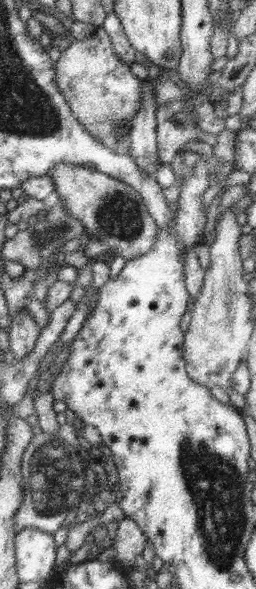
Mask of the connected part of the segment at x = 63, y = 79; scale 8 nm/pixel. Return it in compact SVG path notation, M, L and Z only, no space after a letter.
M103 26L93 27L87 39L73 39L60 53L56 65L57 88L71 105L72 115L97 142L114 147L123 127L130 127L131 119L139 112L143 84L115 54Z

